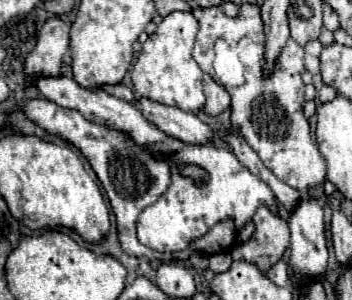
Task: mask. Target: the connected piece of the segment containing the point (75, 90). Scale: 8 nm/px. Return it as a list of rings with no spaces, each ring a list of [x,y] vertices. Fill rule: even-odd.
[[[57,76],[57,78],[39,78],[37,90],[51,102],[81,112],[87,120],[93,120],[95,124],[103,124],[107,128],[119,130],[127,134],[135,144],[143,146],[153,156],[167,158],[171,164],[171,184],[167,192],[149,208],[145,208],[139,214],[137,220],[137,238],[141,244],[157,250],[157,252],[179,252],[185,250],[193,240],[205,236],[217,222],[229,218],[235,222],[235,228],[241,230],[247,222],[251,222],[253,214],[261,204],[265,204],[273,214],[279,214],[275,194],[271,188],[251,174],[229,150],[215,148],[211,144],[207,146],[193,146],[185,144],[173,136],[167,136],[161,132],[153,122],[145,120],[141,110],[137,110],[133,104],[123,102],[119,98],[109,96],[105,90],[85,90],[81,88],[73,78]],[[183,166],[199,166],[205,170],[205,178],[197,182],[195,178],[183,176]]]

